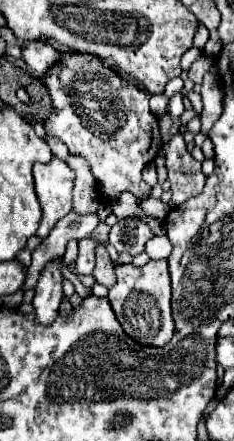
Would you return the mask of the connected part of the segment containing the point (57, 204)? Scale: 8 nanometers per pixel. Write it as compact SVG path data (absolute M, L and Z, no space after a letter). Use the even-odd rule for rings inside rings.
M53 158L49 164L35 164L33 178L37 198L43 206L43 220L37 236L45 238L53 226L71 212L75 172L63 160Z

